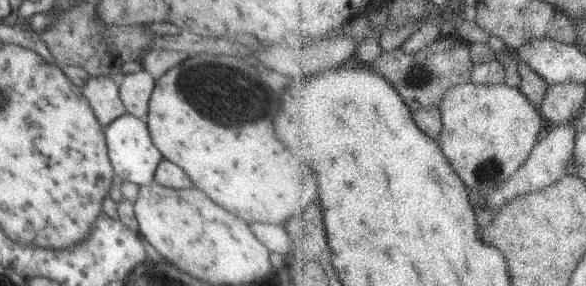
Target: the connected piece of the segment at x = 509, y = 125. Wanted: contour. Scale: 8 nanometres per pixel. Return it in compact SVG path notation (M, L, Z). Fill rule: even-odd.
M471 81L454 86L442 102L441 112L445 126L440 143L445 154L467 186L481 190L504 186L515 177L550 127L528 95L506 83L477 86Z

